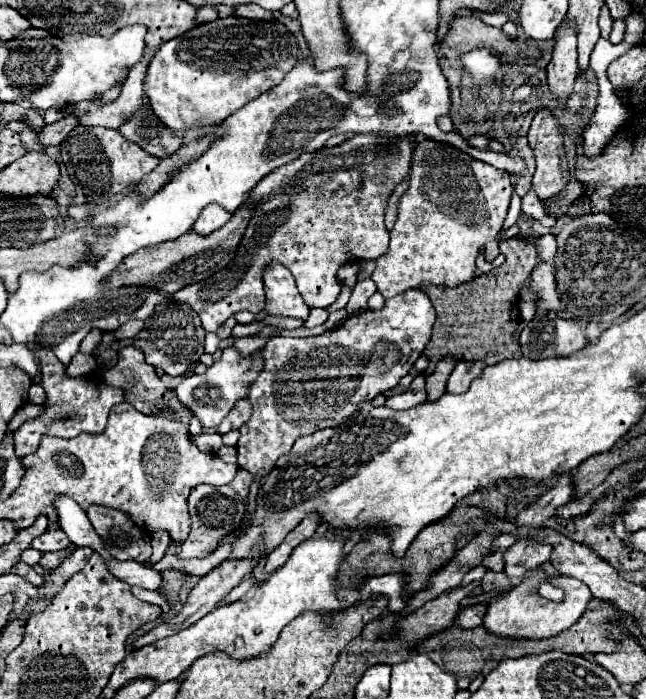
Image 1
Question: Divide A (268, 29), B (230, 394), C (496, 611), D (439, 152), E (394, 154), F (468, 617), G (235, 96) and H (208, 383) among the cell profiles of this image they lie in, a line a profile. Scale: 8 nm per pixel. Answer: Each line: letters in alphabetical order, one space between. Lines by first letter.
A G
B H
C
D
E
F

